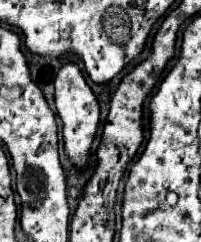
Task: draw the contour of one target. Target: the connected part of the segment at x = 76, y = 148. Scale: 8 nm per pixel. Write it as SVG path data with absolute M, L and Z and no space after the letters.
M69 62L65 64L57 78L55 78L55 106L57 106L57 114L63 122L63 140L65 140L65 154L69 156L69 160L73 162L73 166L77 168L77 172L87 170L89 164L89 156L91 156L91 144L93 138L97 134L97 126L99 126L99 104L95 100L93 90L87 86L81 70L77 68L77 64Z

